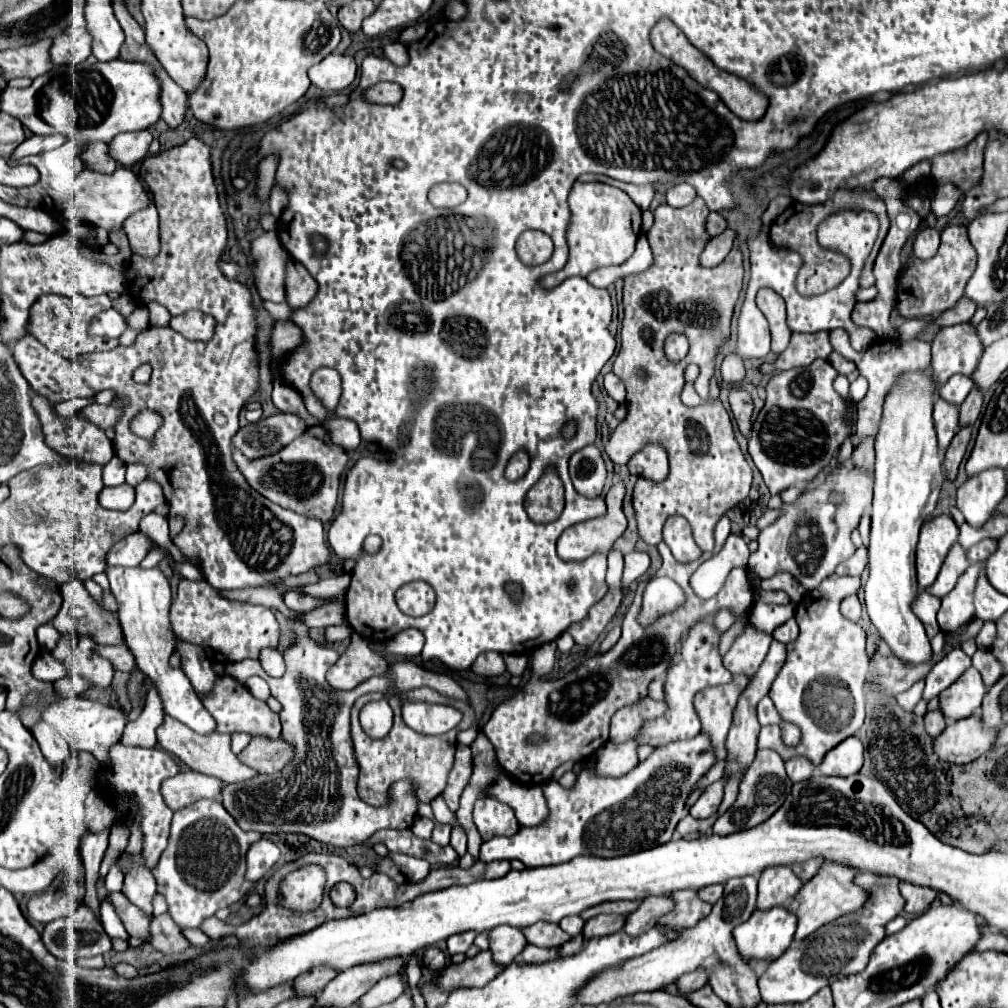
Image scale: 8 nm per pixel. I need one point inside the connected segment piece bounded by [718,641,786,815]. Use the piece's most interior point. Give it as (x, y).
(741, 743)

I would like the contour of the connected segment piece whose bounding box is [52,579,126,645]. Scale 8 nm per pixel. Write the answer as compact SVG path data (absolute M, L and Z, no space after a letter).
M72 579L62 585L64 601L58 615L52 619L52 625L58 631L68 631L68 615L76 619L76 633L90 633L100 645L124 645L124 631L112 613L100 611L100 605L88 595L82 581Z

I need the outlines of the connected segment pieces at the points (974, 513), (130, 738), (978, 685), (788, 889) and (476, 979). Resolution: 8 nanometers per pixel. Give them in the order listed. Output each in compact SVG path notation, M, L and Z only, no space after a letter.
M1002 469L982 471L976 479L966 479L958 489L956 507L966 523L980 529L994 515L1000 501L1006 497L1006 479Z
M152 687L144 705L144 711L134 723L128 723L124 729L124 735L120 741L130 743L130 745L140 745L140 747L156 747L158 737L156 731L164 723L164 711L160 707L160 697L156 695L156 689Z
M972 667L972 671L966 671L952 687L940 693L940 709L944 711L948 723L966 719L980 711L986 693L988 687L984 685L982 675Z
M788 865L768 867L760 875L758 883L758 909L768 909L776 905L786 905L800 889L804 881L794 875Z
M480 951L476 957L468 957L462 963L452 963L442 975L440 975L440 987L446 991L452 991L456 987L482 987L484 983L490 983L504 965L496 963L492 959L492 951Z

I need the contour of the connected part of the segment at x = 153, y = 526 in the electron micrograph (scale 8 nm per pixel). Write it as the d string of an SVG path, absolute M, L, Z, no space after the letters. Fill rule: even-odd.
M150 513L142 519L140 525L142 525L140 531L144 531L146 535L152 535L152 539L156 539L159 546L166 546L169 549L173 561L177 563L183 561L180 550L168 539L168 519L164 515Z

